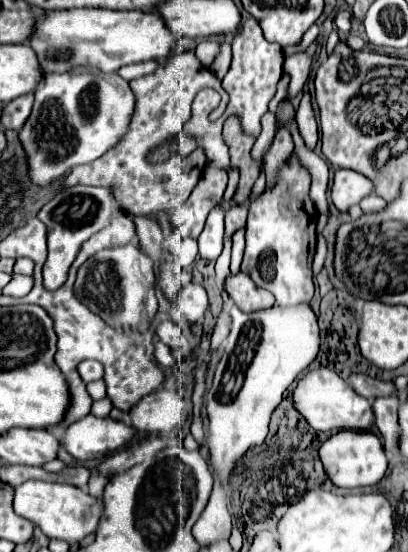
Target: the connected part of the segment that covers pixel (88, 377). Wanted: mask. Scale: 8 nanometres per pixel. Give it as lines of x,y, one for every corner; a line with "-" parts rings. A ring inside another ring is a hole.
82,361
82,363
78,365
78,373
80,373
82,381
90,383
90,381
102,379
102,375
104,375
104,369
102,369
102,365
100,365
98,361

